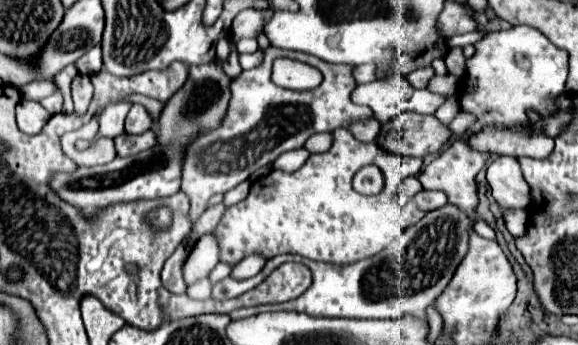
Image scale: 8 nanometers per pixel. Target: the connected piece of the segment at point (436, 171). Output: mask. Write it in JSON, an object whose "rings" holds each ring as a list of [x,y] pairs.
{"rings":[[[456,139],[446,151],[442,151],[428,167],[424,167],[424,171],[418,175],[420,183],[424,189],[430,191],[444,191],[448,195],[448,203],[456,205],[460,211],[464,211],[472,221],[478,217],[476,209],[478,209],[478,187],[476,187],[476,175],[480,173],[480,169],[488,163],[488,159],[492,157],[492,153],[482,153],[476,151],[468,145],[466,139]]]}

